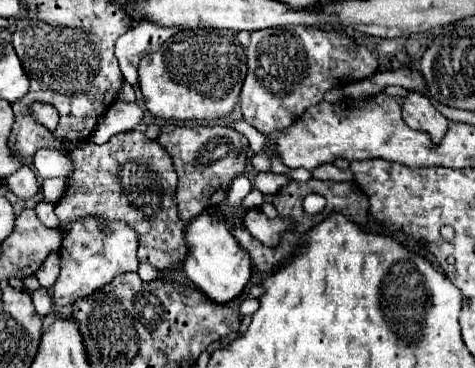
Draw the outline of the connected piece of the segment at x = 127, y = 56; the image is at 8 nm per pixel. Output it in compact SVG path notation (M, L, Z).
M140 20L126 34L122 34L116 42L114 52L120 62L124 80L128 80L132 86L136 86L140 60L146 54L156 52L174 32L178 32L178 28L164 28L164 26L152 24L148 20Z

